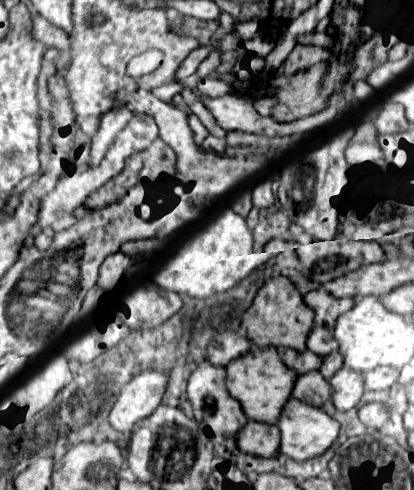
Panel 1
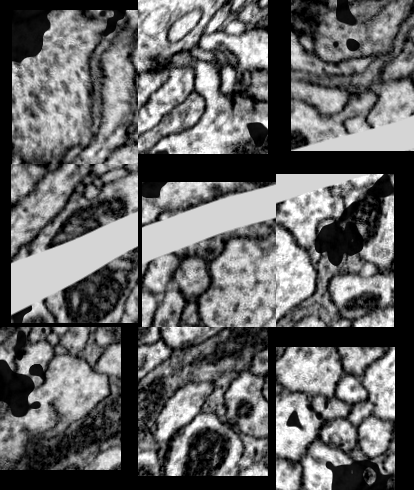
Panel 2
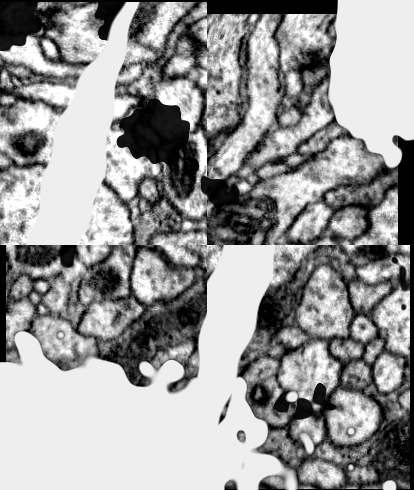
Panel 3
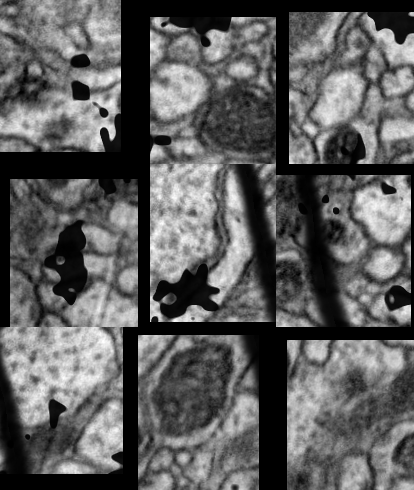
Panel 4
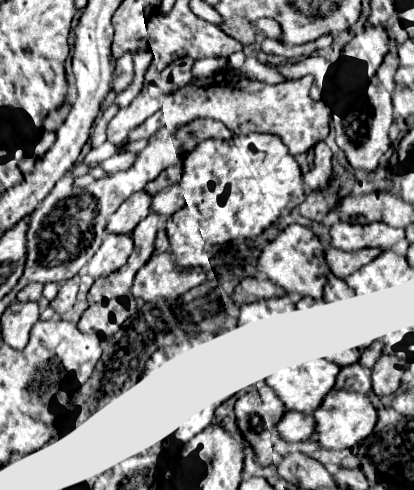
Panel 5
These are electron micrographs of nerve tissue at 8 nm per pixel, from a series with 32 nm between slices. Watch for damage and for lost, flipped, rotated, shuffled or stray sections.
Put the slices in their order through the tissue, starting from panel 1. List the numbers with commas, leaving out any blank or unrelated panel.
1, 2, 3, 4, 5

